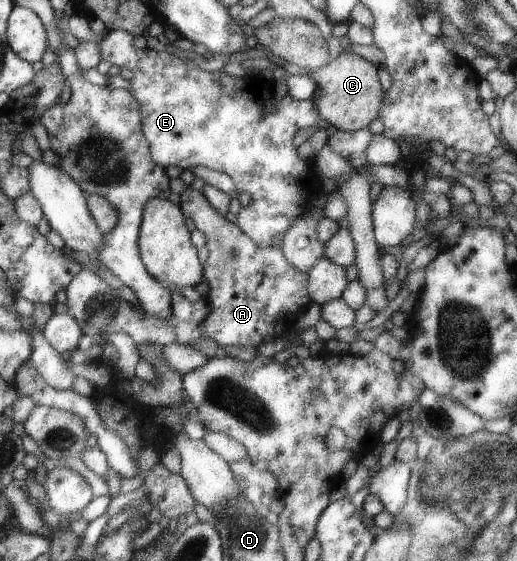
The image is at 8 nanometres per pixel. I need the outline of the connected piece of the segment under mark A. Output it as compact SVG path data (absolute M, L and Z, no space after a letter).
M188 185L180 194L182 212L190 217L196 228L204 232L206 248L209 256L206 258L205 278L209 291L206 301L210 313L203 323L210 340L214 340L220 346L258 346L266 340L278 336L278 332L286 332L290 328L300 310L308 304L309 273L303 273L286 258L281 247L266 247L258 245L250 236L242 232L241 228L230 217L225 217L218 212L207 200L202 191L198 191Z

